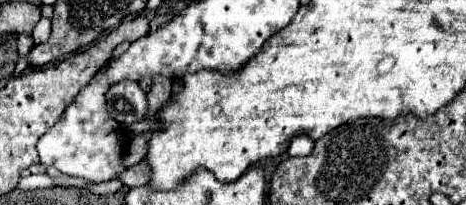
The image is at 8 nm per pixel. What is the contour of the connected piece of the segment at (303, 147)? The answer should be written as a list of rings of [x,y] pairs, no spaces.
[[[296,136],[288,146],[288,156],[306,156],[312,152],[312,146],[314,140],[310,140],[308,136]]]

